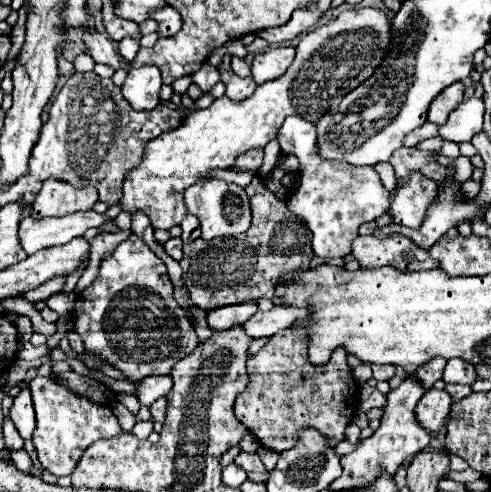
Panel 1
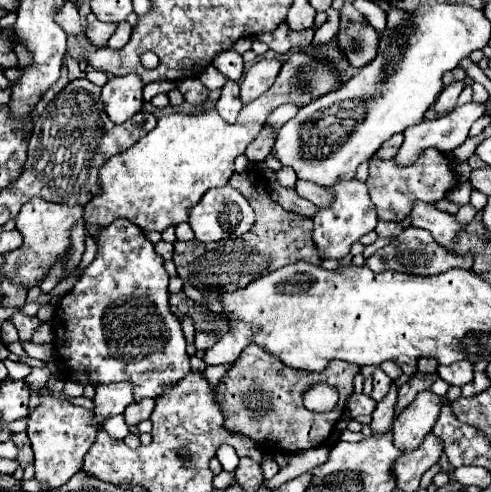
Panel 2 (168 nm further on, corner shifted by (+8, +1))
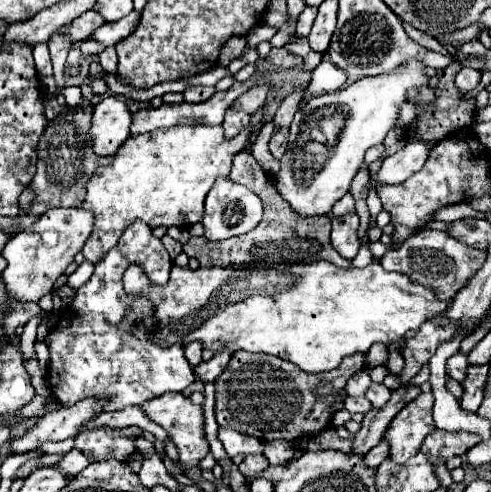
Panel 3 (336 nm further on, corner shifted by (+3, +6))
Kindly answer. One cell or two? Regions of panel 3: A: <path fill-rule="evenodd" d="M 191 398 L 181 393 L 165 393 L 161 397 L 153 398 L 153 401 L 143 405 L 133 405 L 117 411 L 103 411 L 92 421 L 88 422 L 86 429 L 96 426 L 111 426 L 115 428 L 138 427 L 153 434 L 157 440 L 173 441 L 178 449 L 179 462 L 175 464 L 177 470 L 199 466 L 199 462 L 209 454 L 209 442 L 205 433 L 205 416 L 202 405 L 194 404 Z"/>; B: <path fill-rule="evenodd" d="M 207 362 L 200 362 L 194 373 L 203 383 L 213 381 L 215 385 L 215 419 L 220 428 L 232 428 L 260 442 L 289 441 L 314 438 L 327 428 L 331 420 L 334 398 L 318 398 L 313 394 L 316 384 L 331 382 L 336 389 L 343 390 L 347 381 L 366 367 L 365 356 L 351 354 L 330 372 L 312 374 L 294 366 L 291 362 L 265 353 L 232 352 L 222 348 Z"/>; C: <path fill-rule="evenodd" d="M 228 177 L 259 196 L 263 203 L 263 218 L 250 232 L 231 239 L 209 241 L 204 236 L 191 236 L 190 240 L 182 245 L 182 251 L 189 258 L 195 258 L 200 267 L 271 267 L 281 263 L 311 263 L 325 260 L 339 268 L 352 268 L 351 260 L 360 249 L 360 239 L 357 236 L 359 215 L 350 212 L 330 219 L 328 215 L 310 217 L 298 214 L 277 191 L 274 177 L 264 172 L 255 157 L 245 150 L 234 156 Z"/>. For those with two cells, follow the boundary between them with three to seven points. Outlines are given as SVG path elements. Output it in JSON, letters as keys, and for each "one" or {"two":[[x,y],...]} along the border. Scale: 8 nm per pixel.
{"A":{"two":[[142,405],[143,412],[152,421],[157,423],[171,439]]},"B":{"two":[[234,353],[225,367],[214,381]]},"C":{"two":[[331,219],[330,245],[350,261]]}}

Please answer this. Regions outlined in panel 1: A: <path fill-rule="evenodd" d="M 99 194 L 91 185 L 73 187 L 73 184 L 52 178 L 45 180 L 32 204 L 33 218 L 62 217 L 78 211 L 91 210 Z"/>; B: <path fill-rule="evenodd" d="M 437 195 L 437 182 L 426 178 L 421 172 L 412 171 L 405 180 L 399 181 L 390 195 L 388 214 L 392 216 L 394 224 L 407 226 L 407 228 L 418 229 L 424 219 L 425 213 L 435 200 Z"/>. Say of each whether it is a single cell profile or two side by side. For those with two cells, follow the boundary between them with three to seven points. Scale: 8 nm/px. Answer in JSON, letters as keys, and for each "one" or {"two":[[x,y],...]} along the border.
{"A":"one","B":"one"}

